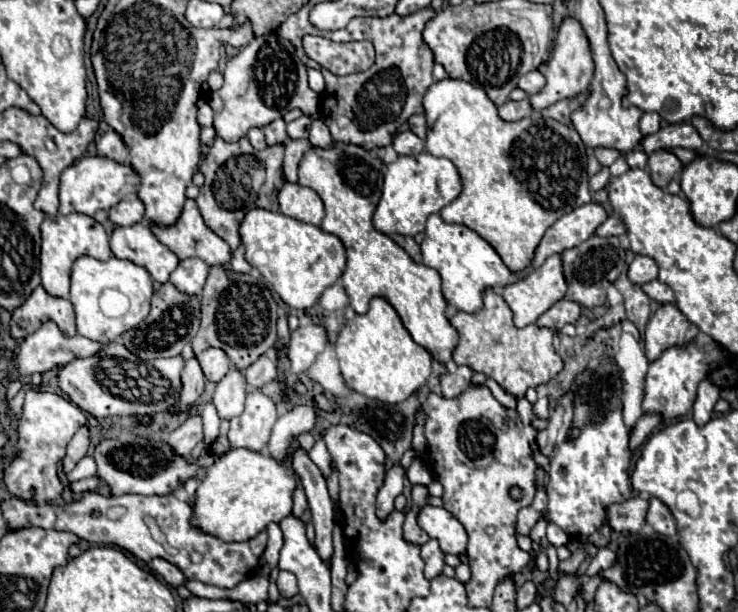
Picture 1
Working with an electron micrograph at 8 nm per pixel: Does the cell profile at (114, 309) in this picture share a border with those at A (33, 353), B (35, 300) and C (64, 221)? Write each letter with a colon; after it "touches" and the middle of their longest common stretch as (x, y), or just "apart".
A: touches (90, 339)
B: touches (74, 314)
C: touches (75, 260)

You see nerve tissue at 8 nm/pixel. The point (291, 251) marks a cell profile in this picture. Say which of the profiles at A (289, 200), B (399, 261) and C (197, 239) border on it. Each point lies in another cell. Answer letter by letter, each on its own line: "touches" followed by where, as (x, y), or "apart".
A: touches (298, 220)
B: touches (342, 246)
C: touches (246, 258)

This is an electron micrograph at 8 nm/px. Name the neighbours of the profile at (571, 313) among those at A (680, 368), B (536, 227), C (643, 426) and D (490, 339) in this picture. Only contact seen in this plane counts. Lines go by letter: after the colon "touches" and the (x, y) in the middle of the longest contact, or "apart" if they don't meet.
A: apart
B: apart
C: apart
D: touches (546, 327)

